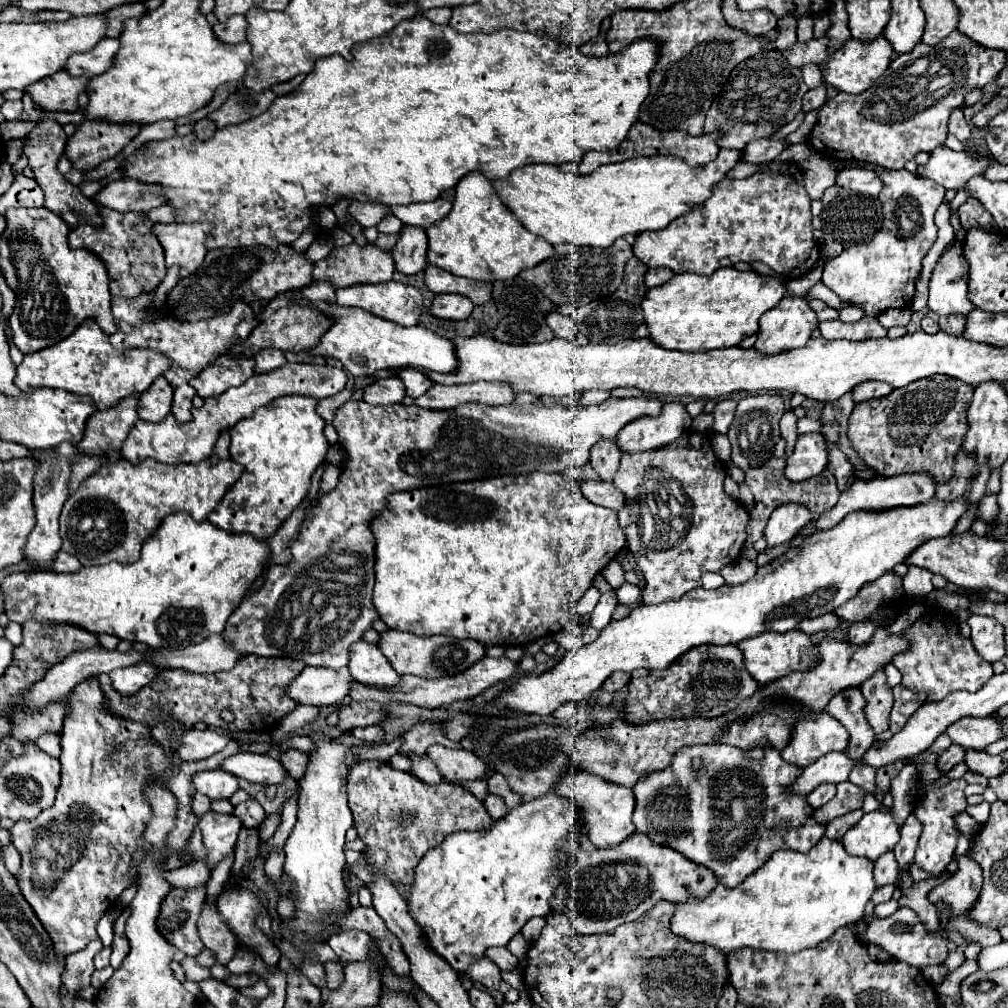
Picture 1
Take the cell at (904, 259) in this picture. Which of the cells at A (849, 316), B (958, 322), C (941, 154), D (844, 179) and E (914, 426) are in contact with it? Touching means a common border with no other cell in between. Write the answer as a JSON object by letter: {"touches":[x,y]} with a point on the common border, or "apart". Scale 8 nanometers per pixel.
{"A":{"touches":[858,307]},"B":"apart","C":{"touches":[931,180]},"D":{"touches":[879,179]},"E":"apart"}

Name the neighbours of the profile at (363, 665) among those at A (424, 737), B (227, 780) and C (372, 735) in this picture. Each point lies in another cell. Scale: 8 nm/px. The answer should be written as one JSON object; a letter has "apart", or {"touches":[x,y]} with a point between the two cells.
{"A":"apart","B":"apart","C":"apart"}

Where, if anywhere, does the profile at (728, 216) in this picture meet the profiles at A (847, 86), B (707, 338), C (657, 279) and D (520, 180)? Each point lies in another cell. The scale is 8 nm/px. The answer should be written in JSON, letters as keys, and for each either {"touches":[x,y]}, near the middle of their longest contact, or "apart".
{"A":"apart","B":{"touches":[703,274]},"C":{"touches":[663,266]},"D":{"touches":[684,213]}}

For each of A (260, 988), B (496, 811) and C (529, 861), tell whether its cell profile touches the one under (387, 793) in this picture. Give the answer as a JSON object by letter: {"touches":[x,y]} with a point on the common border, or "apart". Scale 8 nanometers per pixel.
{"A":"apart","B":{"touches":[487,811]},"C":{"touches":[442,841]}}

